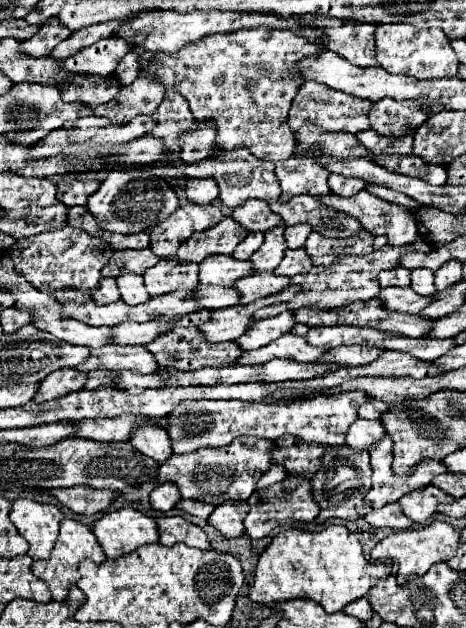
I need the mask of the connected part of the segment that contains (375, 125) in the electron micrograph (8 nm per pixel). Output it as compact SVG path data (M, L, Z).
M383 98L371 106L367 118L371 130L379 136L401 138L407 132L417 130L429 118L429 114L423 112L423 106L415 104L413 100L397 102Z

